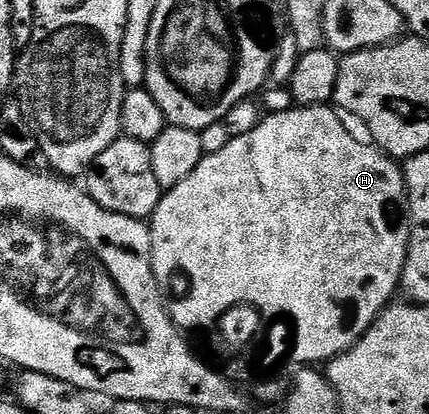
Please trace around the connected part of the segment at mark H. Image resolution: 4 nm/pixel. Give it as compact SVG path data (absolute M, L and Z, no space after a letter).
M326 104L298 106L278 113L267 113L250 132L239 138L231 138L221 152L205 155L196 172L188 176L188 180L180 180L176 188L163 193L148 222L150 259L158 290L162 293L162 301L166 303L166 310L175 326L181 328L198 326L198 322L210 322L210 318L214 318L218 310L226 310L230 302L242 302L242 298L246 298L249 302L258 302L258 306L262 306L262 310L267 310L269 314L274 314L274 310L290 310L290 314L298 318L298 358L303 358L307 364L326 364L336 355L351 350L379 314L391 305L395 297L393 294L397 295L400 290L410 239L402 168L389 154L382 153L369 141L357 142L353 132L338 119L339 111L334 108L329 110L330 108Z

